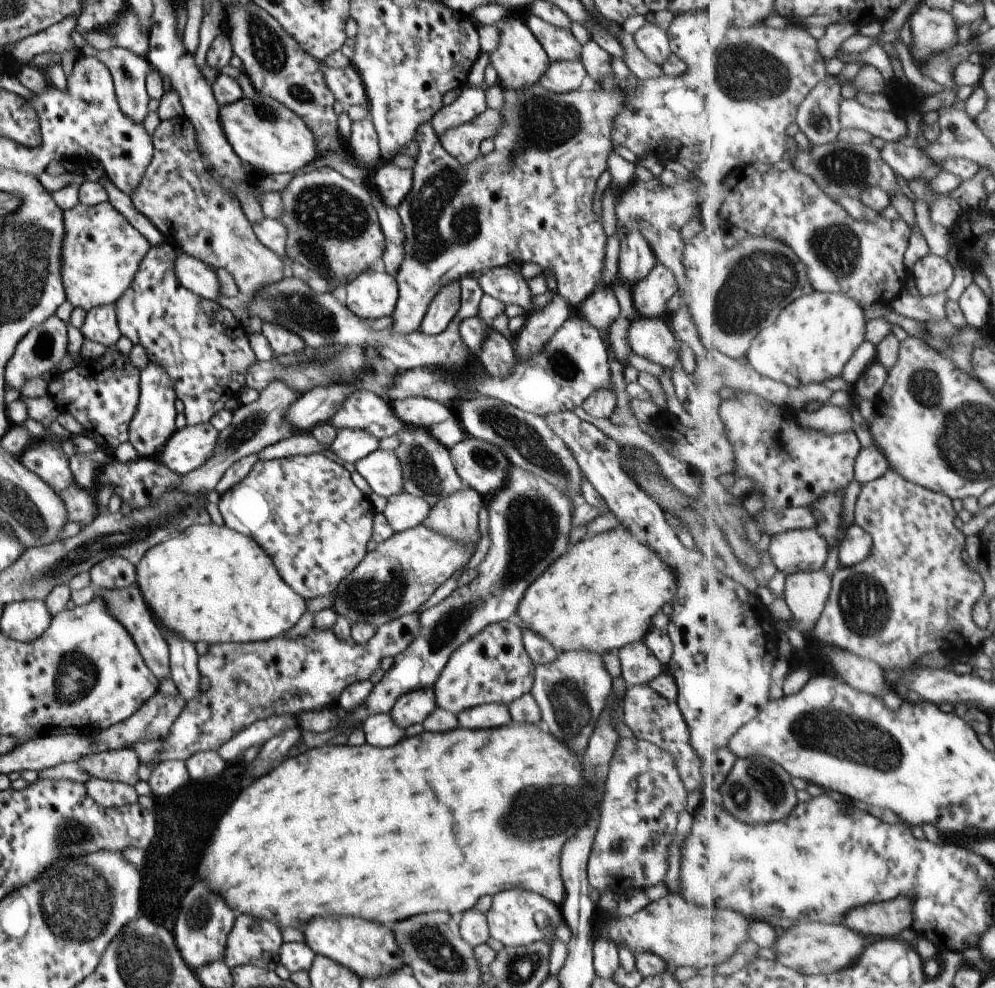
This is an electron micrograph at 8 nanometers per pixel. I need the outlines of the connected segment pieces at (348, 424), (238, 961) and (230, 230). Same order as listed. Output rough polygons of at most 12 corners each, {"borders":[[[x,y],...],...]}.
{"borders":[[[362,389],[342,402],[329,423],[378,439],[407,427],[389,401]],[[238,914],[227,938],[228,968],[281,964],[281,930]],[[184,114],[160,121],[129,197],[248,301],[286,278]]]}

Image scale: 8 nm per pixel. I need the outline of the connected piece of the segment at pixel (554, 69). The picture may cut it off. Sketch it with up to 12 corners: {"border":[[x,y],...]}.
{"border":[[581,60],[550,61],[538,84],[554,94],[577,91]]}

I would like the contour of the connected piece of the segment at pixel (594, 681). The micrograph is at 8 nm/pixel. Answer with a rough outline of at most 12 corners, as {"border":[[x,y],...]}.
{"border":[[602,655],[537,664],[543,726],[582,756],[613,689]]}

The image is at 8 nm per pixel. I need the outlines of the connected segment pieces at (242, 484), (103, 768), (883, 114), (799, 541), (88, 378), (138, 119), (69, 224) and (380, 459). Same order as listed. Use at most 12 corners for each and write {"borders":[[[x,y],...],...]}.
{"borders":[[[322,453],[259,460],[225,525],[305,601],[366,556],[375,509]],[[132,749],[90,754],[77,763],[92,778],[134,786]],[[844,99],[844,129],[859,128],[887,141],[904,140],[906,116]],[[817,528],[773,536],[787,576],[824,569],[830,542]],[[109,346],[48,384],[83,435],[128,442],[140,402],[139,372]],[[120,47],[91,50],[108,67],[122,114],[144,124],[147,57]],[[110,201],[63,211],[73,308],[114,304],[150,242]],[[378,448],[355,463],[373,492],[405,492],[402,464]]]}

